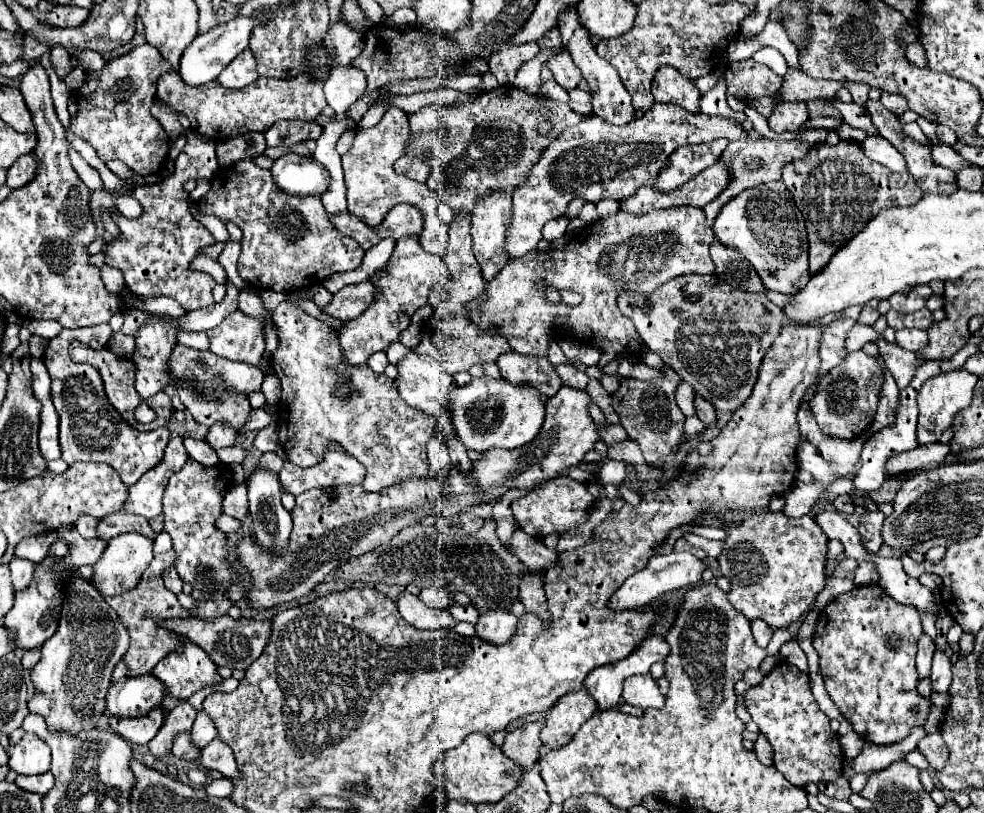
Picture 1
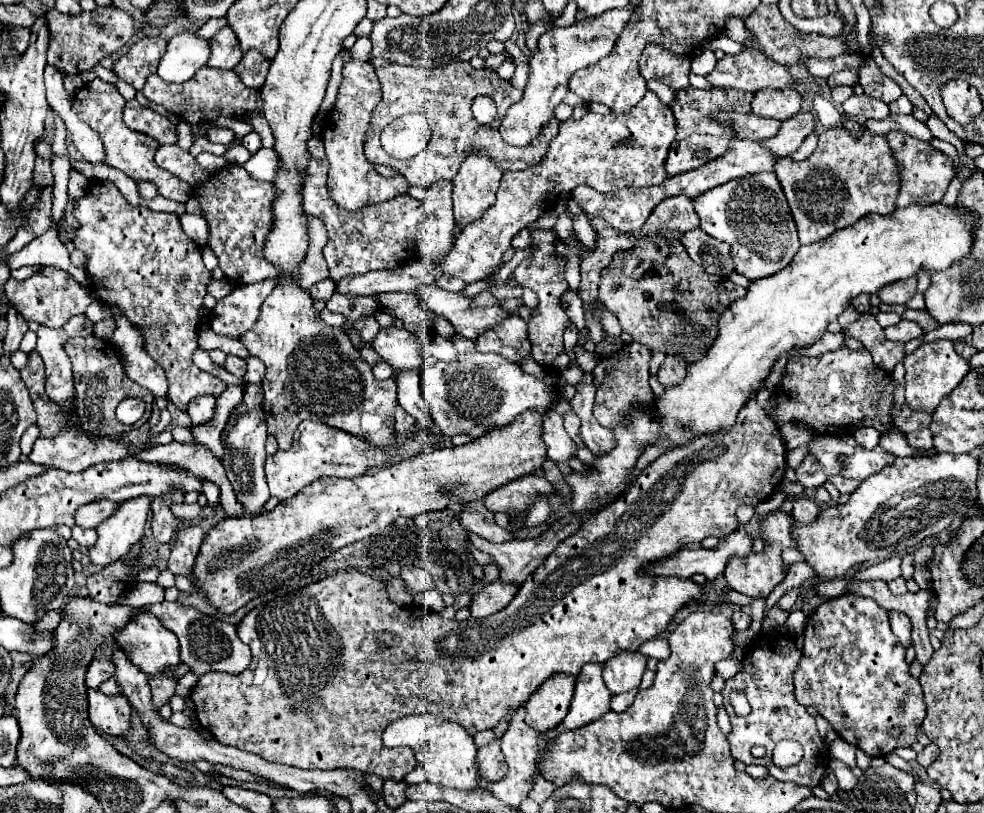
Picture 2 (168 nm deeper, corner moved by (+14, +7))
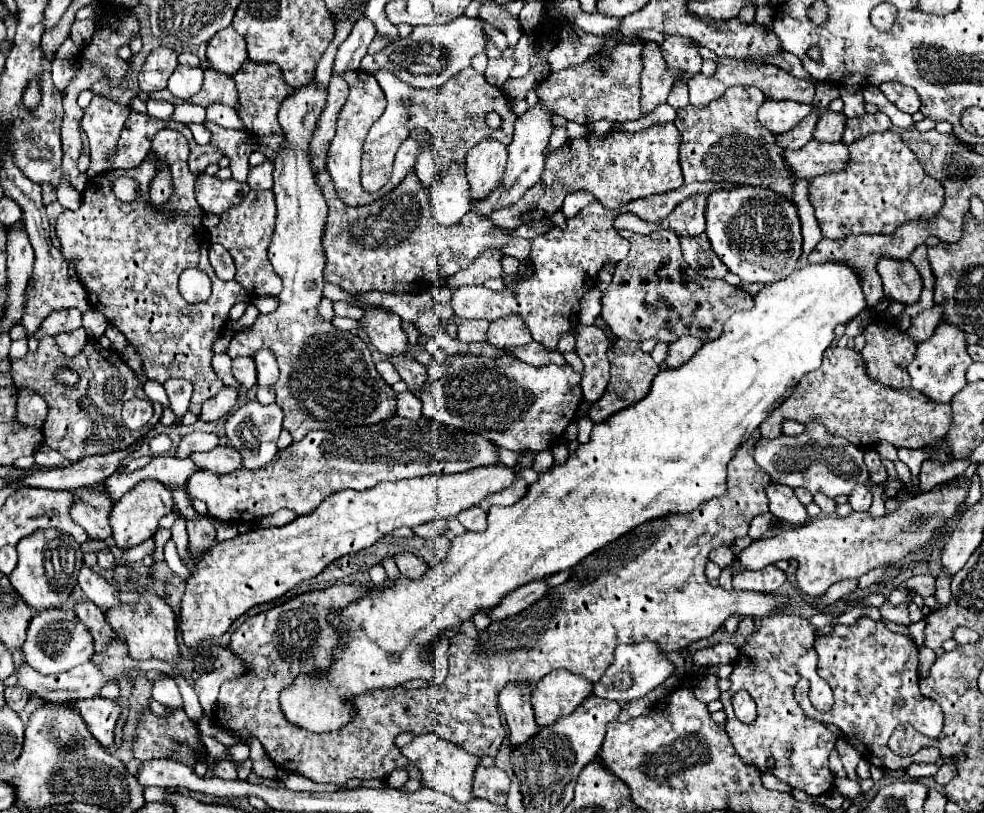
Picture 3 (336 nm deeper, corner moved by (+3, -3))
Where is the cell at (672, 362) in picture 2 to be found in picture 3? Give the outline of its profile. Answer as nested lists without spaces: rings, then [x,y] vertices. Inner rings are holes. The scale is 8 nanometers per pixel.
[[[681,336],[677,342],[673,342],[669,346],[669,354],[667,354],[667,364],[669,368],[679,368],[685,362],[689,362],[689,358],[703,346],[703,340],[695,338],[695,336]]]

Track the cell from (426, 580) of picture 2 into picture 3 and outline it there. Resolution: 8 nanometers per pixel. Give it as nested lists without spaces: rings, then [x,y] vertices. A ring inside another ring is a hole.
[[[401,552],[395,556],[395,564],[399,572],[407,578],[421,578],[427,570],[427,564],[413,552]]]

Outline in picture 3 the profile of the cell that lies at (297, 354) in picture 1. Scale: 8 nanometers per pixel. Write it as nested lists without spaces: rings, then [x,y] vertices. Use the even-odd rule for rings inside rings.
[[[313,82],[307,86],[301,86],[295,90],[293,96],[289,96],[281,110],[279,110],[279,124],[283,126],[285,140],[289,142],[289,148],[283,150],[283,154],[277,156],[275,164],[275,184],[273,194],[277,202],[277,226],[273,232],[271,248],[269,248],[269,260],[275,268],[275,272],[283,280],[283,290],[279,294],[279,308],[273,314],[259,316],[257,322],[247,332],[233,334],[227,354],[231,358],[235,356],[253,356],[255,350],[267,346],[277,356],[281,376],[275,384],[277,390],[277,404],[283,408],[283,428],[291,432],[293,442],[299,442],[307,432],[311,430],[333,430],[333,428],[351,428],[351,426],[363,426],[363,424],[375,424],[385,418],[391,418],[395,414],[395,392],[391,386],[379,376],[375,370],[375,364],[371,360],[371,352],[367,344],[353,332],[341,332],[331,322],[323,322],[323,318],[317,316],[317,304],[321,302],[321,290],[323,290],[323,226],[327,218],[327,204],[323,202],[319,186],[315,186],[315,174],[311,172],[311,160],[307,156],[309,142],[315,130],[315,122],[325,106],[327,92],[319,90]]]

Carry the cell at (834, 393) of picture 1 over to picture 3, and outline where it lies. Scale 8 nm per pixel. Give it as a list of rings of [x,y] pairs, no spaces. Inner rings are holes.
[[[831,346],[827,348],[827,354],[823,354],[823,364],[811,372],[805,374],[799,384],[795,386],[793,394],[779,404],[771,416],[763,422],[763,426],[759,428],[761,434],[767,434],[767,438],[775,438],[775,434],[783,434],[781,432],[781,422],[785,418],[793,418],[797,422],[807,422],[807,418],[819,418],[819,422],[823,422],[831,434],[845,438],[847,442],[861,446],[861,448],[869,448],[879,440],[887,440],[891,442],[895,448],[921,448],[927,442],[939,442],[945,438],[953,412],[951,412],[951,404],[949,402],[933,402],[931,398],[927,398],[925,394],[921,394],[915,388],[909,390],[887,390],[887,386],[879,386],[875,382],[871,382],[863,370],[863,360],[861,354],[851,350],[851,348],[839,348],[839,346]]]

